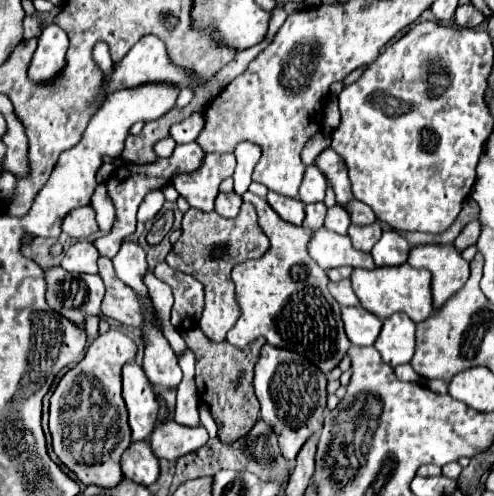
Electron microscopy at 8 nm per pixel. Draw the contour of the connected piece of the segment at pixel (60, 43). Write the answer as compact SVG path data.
M54 24L46 26L38 38L38 48L28 66L28 78L34 84L54 80L66 66L66 32Z

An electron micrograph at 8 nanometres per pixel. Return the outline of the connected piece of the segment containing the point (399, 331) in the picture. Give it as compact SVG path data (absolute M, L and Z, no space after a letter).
M394 314L386 318L382 332L374 342L374 348L380 352L382 360L392 368L408 364L414 356L414 346L416 346L416 324L404 314Z

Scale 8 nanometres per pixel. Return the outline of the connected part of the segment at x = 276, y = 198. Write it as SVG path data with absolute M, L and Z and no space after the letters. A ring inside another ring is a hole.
M268 192L266 196L268 204L272 206L272 210L286 222L294 224L294 226L302 226L302 220L304 220L304 204L296 198L284 198L282 194L274 194L274 192Z

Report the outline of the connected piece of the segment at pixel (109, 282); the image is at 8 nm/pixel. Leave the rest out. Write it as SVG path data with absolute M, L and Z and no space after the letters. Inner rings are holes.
M104 256L98 258L98 274L106 286L106 294L102 300L104 318L116 320L128 326L140 326L140 308L136 304L136 294L132 292L132 288L116 280L112 262Z

